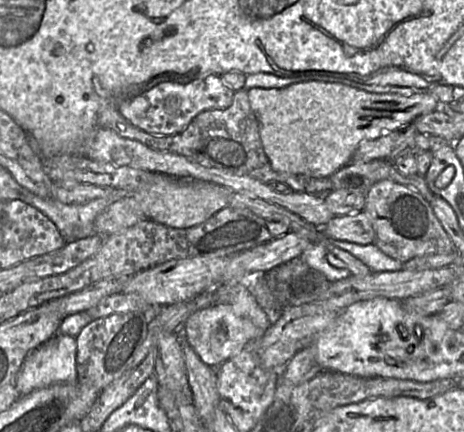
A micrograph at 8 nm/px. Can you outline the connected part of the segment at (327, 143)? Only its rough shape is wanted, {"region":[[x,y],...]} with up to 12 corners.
{"region":[[338,81],[251,88],[276,172],[327,178],[441,104]]}

